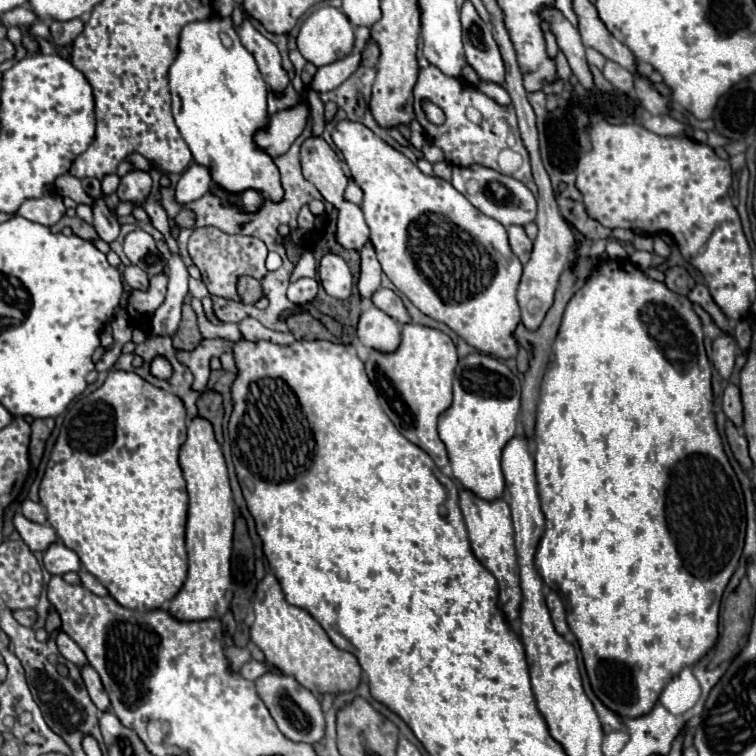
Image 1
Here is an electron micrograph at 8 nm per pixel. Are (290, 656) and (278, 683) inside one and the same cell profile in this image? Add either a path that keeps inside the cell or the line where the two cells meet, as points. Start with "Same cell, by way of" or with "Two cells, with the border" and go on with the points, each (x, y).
Two cells, with the border (273, 670), (277, 670), (281, 673), (295, 676), (295, 679), (299, 681), (301, 685), (304, 685), (304, 688), (309, 688), (312, 692), (314, 692)

